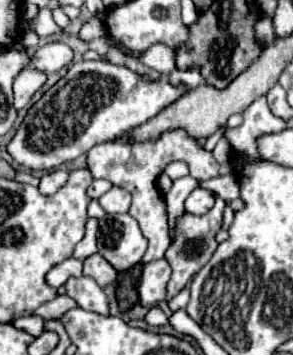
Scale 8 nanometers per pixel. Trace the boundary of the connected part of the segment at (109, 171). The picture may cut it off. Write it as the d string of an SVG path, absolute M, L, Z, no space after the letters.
M165 131L157 139L147 139L147 141L137 141L137 139L127 139L127 137L117 137L107 143L99 143L87 151L87 169L91 171L93 179L107 179L115 187L127 189L133 197L129 215L135 217L141 225L143 235L151 241L147 247L147 253L143 255L143 263L149 263L153 259L161 259L171 245L169 231L167 231L167 211L165 211L165 195L159 191L159 185L155 179L163 173L163 169L171 161L183 161L191 169L191 175L199 181L217 177L219 163L215 157L205 151L197 139L191 139L187 131Z

